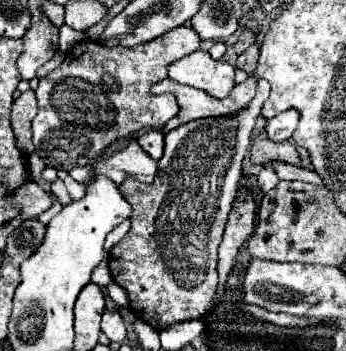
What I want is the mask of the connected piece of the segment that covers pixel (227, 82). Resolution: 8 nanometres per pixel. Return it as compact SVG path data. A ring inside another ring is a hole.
M193 52L169 64L169 78L207 92L213 98L225 98L235 82L235 70L227 62L213 60L207 52Z

